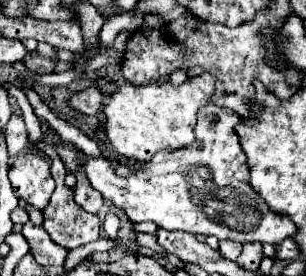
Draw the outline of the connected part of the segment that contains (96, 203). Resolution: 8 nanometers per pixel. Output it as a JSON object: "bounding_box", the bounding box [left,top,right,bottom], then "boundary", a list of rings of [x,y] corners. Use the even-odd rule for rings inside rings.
{"bounding_box":[77,173,103,213],"boundary":[[[77,173],[77,203],[79,207],[87,209],[89,213],[97,213],[103,207],[103,197],[99,195],[99,191],[95,191],[91,187],[91,183],[87,183],[87,177],[83,173]]]}

